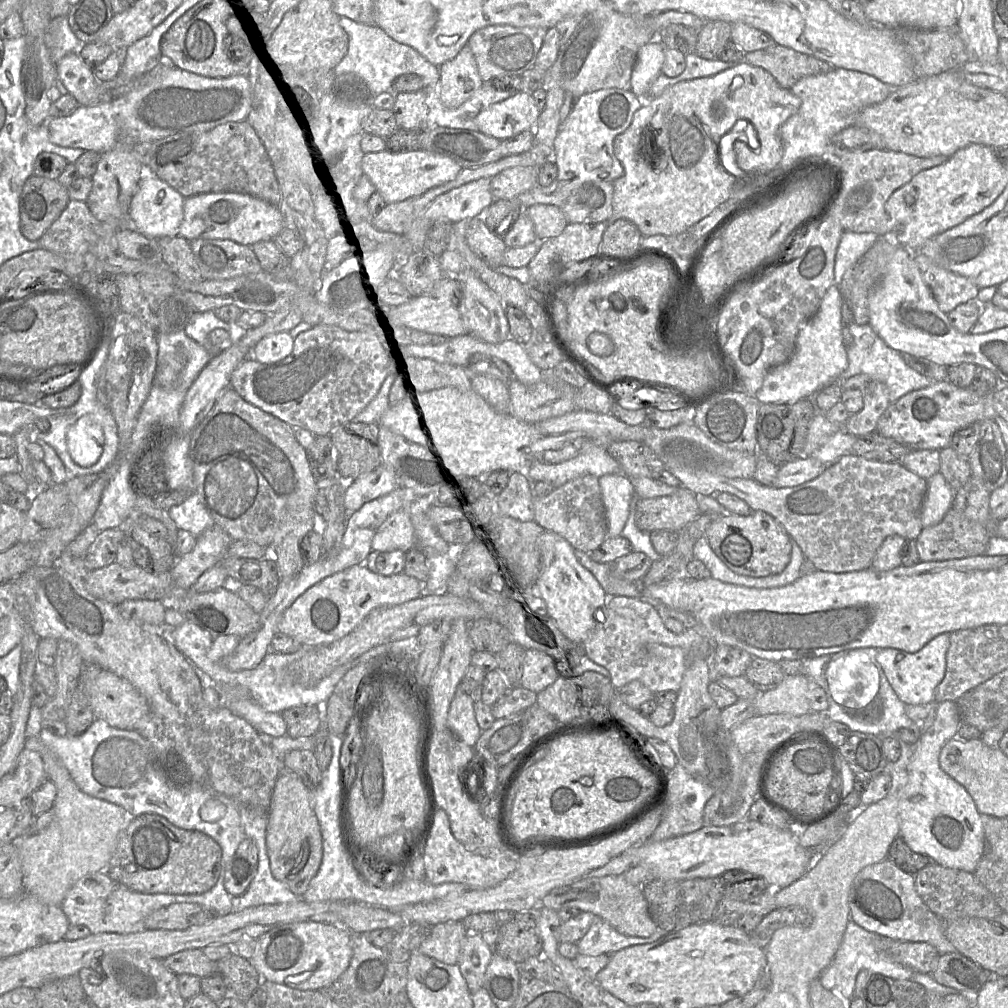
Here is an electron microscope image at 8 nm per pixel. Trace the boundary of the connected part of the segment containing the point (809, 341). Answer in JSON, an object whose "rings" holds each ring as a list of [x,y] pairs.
{"rings":[[[834,284],[827,290],[816,314],[800,329],[789,360],[766,374],[755,395],[761,404],[793,404],[811,397],[827,385],[836,383],[848,366],[847,347],[842,336],[842,305],[843,298],[839,287]]]}

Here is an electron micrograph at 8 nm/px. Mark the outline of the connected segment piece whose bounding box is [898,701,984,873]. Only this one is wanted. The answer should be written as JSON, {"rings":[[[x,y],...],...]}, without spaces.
{"rings":[[[944,701],[942,703],[938,703],[937,704],[937,707],[936,707],[936,717],[935,717],[934,723],[932,724],[932,726],[929,729],[927,729],[926,731],[922,732],[922,734],[921,734],[921,736],[919,738],[919,741],[918,741],[918,743],[916,745],[910,745],[910,746],[915,746],[914,756],[913,756],[912,760],[910,761],[910,763],[907,766],[907,782],[906,782],[905,786],[903,787],[903,789],[901,790],[901,796],[900,796],[899,802],[898,802],[898,815],[899,815],[899,825],[900,825],[900,836],[904,839],[904,841],[910,847],[911,850],[913,850],[916,853],[927,855],[927,856],[930,856],[930,857],[934,858],[938,865],[941,865],[941,866],[944,866],[944,867],[948,867],[948,868],[958,869],[958,870],[962,870],[962,871],[966,871],[966,872],[970,872],[970,873],[974,873],[975,870],[976,870],[977,864],[978,864],[978,862],[979,862],[979,860],[980,860],[980,858],[981,858],[981,856],[983,854],[983,850],[984,850],[984,829],[983,829],[983,825],[982,825],[981,814],[978,811],[978,809],[976,807],[976,804],[975,804],[973,798],[971,797],[971,795],[968,793],[968,791],[961,784],[959,784],[953,778],[951,778],[948,774],[946,774],[942,770],[942,768],[940,766],[940,763],[939,763],[939,756],[940,756],[940,752],[941,752],[943,746],[949,740],[957,737],[958,730],[959,730],[960,726],[962,725],[962,723],[963,723],[963,721],[962,721],[962,719],[960,717],[959,709],[958,709],[958,706],[957,706],[956,702],[954,702],[954,701]]]}

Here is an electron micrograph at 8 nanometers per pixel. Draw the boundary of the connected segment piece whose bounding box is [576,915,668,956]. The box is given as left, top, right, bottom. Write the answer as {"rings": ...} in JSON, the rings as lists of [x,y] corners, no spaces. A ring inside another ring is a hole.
{"rings":[[[595,915],[589,930],[576,945],[579,954],[582,955],[611,955],[633,945],[655,942],[664,937],[667,933],[667,931],[658,928],[656,932],[646,938],[627,936],[619,933],[608,922]]]}

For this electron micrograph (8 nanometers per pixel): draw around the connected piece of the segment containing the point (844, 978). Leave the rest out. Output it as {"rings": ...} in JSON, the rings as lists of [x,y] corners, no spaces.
{"rings":[[[850,920],[831,964],[819,977],[822,986],[847,1001],[854,997],[856,977],[862,970],[894,979],[910,979],[916,971],[894,961],[883,951],[880,951],[879,940],[881,938],[883,938],[882,935],[869,932]]]}

